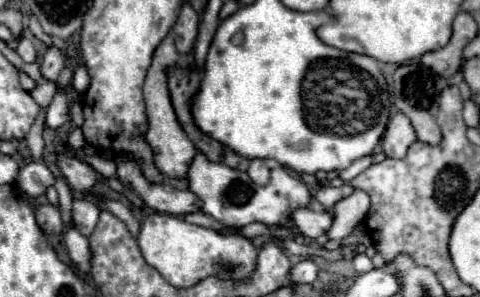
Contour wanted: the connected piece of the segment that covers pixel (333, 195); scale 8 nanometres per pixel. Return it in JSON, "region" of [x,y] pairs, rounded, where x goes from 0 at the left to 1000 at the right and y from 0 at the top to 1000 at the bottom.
{"region":[[[727,620],[706,626],[706,633],[673,626],[669,640],[660,640],[660,646],[656,646],[656,673],[660,673],[673,700],[690,700],[690,694],[698,694],[706,673],[723,667],[731,646],[735,646],[735,633],[731,633]]]}

